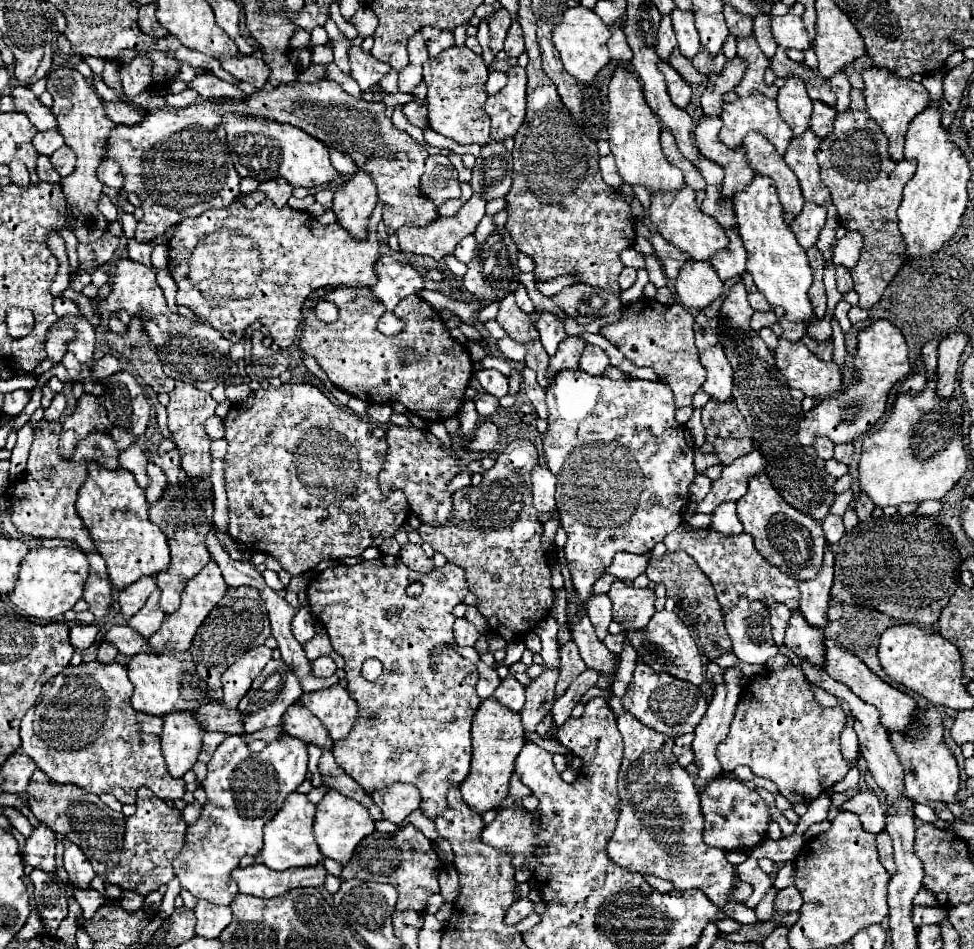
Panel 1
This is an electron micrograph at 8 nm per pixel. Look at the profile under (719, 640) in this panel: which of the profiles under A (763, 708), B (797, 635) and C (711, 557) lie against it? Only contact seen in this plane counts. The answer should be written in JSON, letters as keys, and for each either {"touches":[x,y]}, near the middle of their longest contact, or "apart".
{"A":"apart","B":"apart","C":{"touches":[702,572]}}

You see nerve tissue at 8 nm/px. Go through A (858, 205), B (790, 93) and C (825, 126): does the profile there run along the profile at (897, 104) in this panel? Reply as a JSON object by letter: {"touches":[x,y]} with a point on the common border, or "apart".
{"A":{"touches":[885,135]},"B":"apart","C":"apart"}

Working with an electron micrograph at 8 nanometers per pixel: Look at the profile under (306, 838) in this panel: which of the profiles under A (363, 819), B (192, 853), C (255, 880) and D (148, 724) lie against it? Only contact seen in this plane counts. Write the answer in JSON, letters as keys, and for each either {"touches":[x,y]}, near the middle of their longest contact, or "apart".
{"A":{"touches":[314,835]},"B":{"touches":[272,818]},"C":{"touches":[290,868]},"D":"apart"}

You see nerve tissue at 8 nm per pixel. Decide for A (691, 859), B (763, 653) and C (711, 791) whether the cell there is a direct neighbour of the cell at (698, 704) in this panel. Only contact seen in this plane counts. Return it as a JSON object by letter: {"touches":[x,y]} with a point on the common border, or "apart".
{"A":{"touches":[642,722]},"B":"apart","C":"apart"}

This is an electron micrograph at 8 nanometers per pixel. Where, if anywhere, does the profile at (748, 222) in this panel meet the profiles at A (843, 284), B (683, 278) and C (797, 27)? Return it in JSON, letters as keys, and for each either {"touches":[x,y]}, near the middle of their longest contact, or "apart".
{"A":"apart","B":"apart","C":"apart"}

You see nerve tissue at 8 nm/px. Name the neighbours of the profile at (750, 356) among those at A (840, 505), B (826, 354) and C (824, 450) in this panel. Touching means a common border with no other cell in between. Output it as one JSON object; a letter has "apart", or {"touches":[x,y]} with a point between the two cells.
{"A":{"touches":[832,504]},"B":"apart","C":{"touches":[816,453]}}

